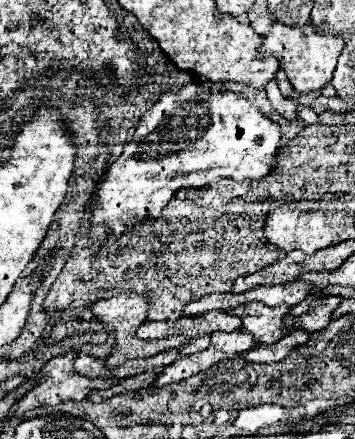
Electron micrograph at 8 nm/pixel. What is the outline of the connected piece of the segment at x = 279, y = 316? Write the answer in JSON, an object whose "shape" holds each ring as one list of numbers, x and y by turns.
{"shape":[[250,302,250,304,236,306,230,312,240,316,242,330,254,334,254,338,260,340,260,344,264,344,264,346,278,342,282,336,286,336,292,330,292,328,284,326,284,318,290,314,288,304,270,308,262,302]]}

